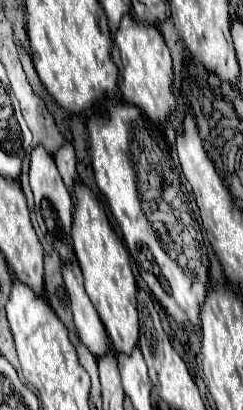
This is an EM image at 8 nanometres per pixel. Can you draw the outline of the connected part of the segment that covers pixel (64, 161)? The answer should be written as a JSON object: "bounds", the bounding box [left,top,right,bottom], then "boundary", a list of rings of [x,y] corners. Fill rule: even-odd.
{"bounds":[54,144,76,194],"boundary":[[[64,144],[56,154],[54,154],[54,162],[58,166],[58,172],[66,184],[66,188],[70,190],[70,194],[74,192],[74,184],[76,184],[76,156],[74,156],[74,148],[72,144]]]}

